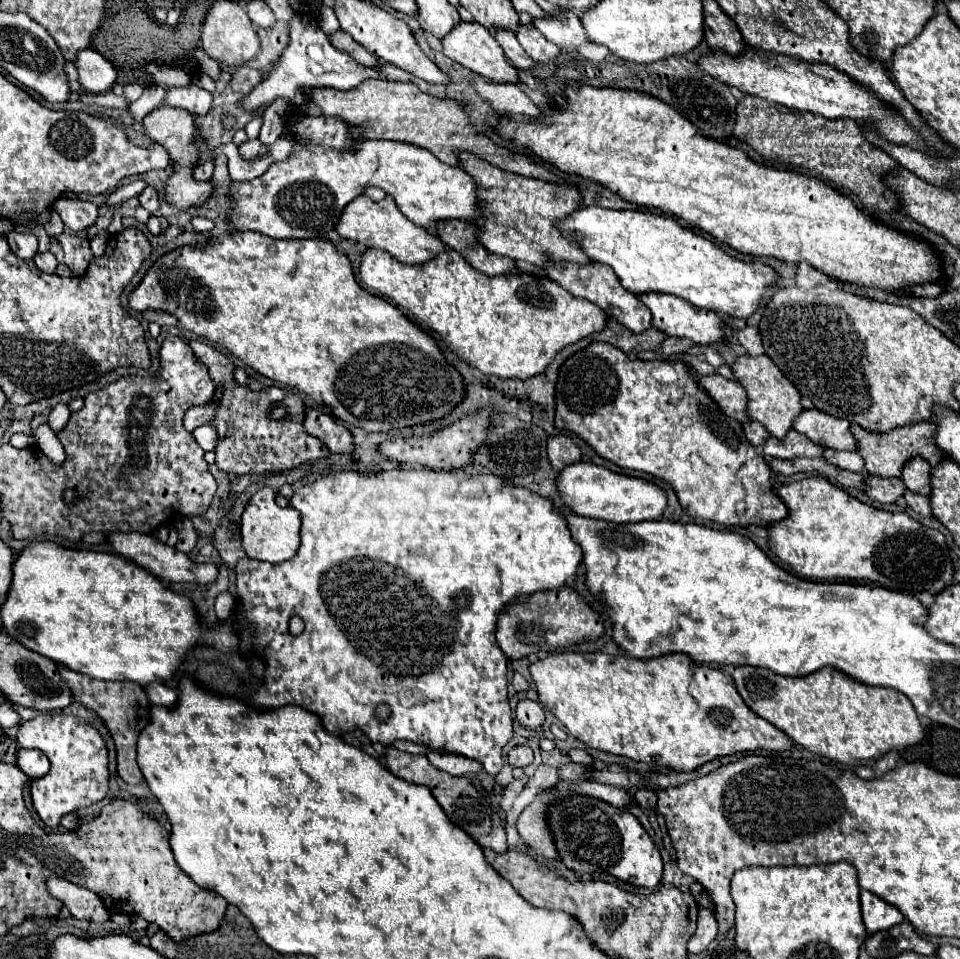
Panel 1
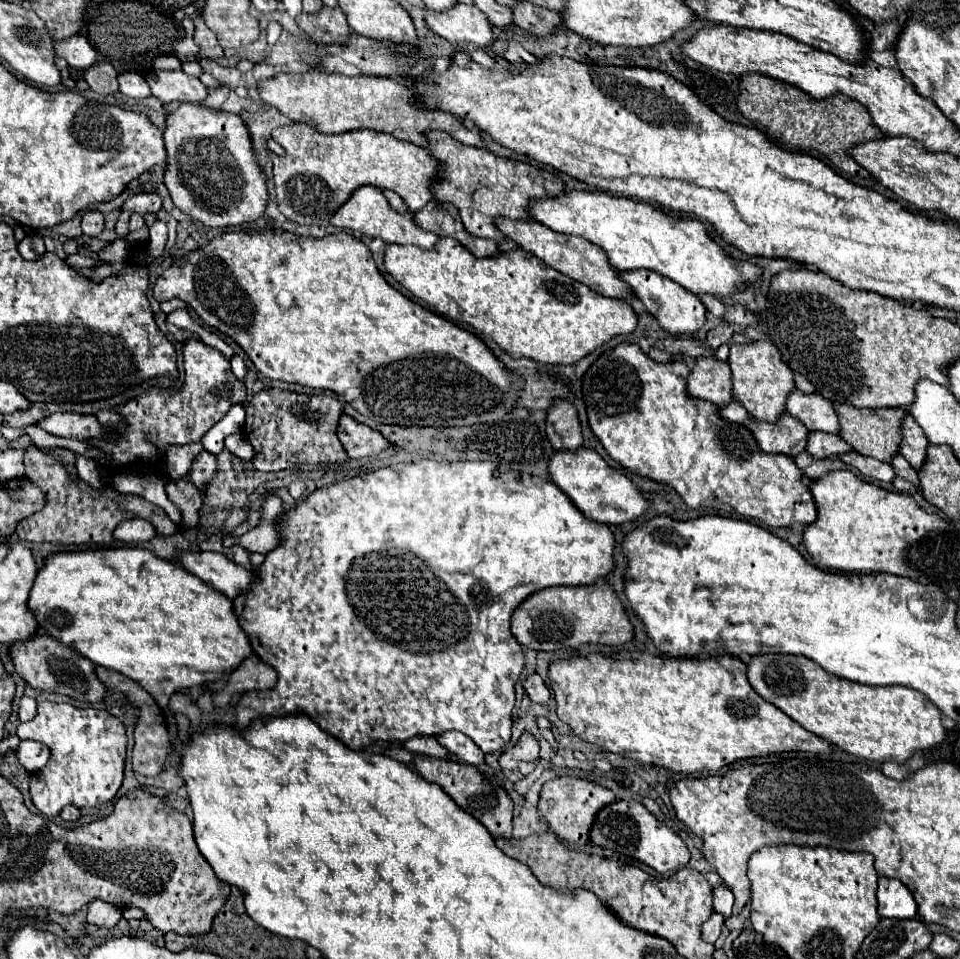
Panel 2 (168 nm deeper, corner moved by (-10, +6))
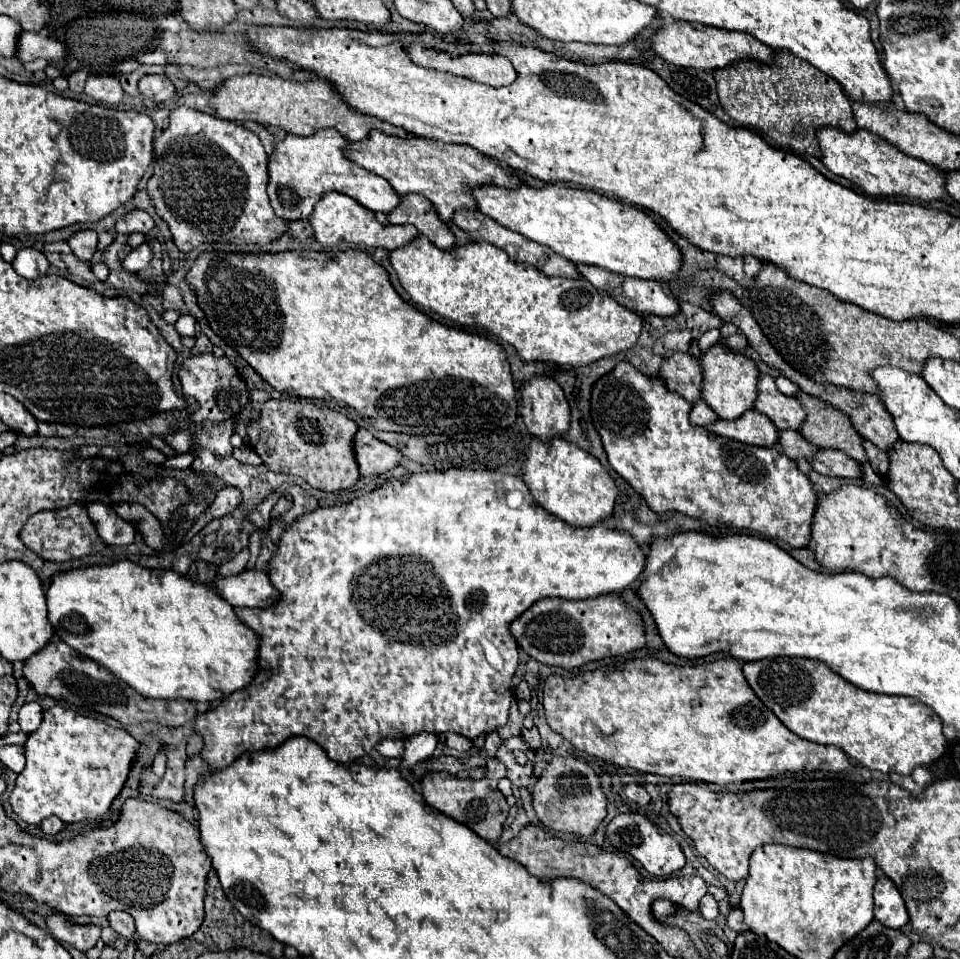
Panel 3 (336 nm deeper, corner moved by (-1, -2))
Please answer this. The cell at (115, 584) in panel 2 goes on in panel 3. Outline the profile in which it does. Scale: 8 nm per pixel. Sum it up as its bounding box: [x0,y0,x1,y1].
[46,559,258,701]

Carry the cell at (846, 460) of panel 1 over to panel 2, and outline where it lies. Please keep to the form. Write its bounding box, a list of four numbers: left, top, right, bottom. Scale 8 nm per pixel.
[807,431,851,459]

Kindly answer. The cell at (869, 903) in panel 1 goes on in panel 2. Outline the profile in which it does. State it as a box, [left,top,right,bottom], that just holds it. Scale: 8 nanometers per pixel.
[879,877,917,919]

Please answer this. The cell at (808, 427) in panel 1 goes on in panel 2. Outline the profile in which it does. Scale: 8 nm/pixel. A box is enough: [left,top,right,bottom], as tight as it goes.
[785,389,839,433]

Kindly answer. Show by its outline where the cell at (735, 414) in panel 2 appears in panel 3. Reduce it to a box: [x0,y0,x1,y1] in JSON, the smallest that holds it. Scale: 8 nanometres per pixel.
[690,401,718,427]

